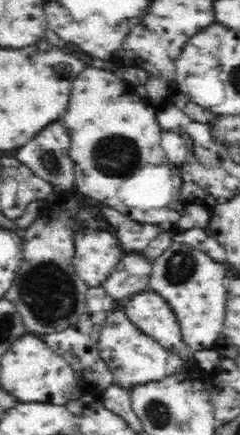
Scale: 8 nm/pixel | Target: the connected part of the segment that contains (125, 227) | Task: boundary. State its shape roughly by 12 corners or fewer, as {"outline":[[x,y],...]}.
{"outline":[[103,208],[122,248],[143,252],[163,231]]}

